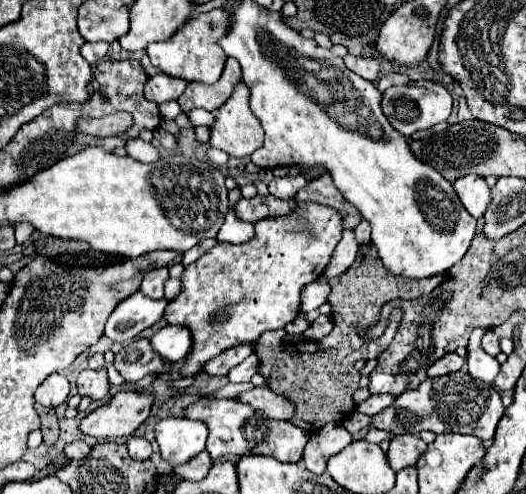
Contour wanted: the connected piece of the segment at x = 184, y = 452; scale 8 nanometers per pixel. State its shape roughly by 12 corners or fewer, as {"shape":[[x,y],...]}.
{"shape":[[164,418],[156,442],[170,466],[204,450],[200,420]]}

